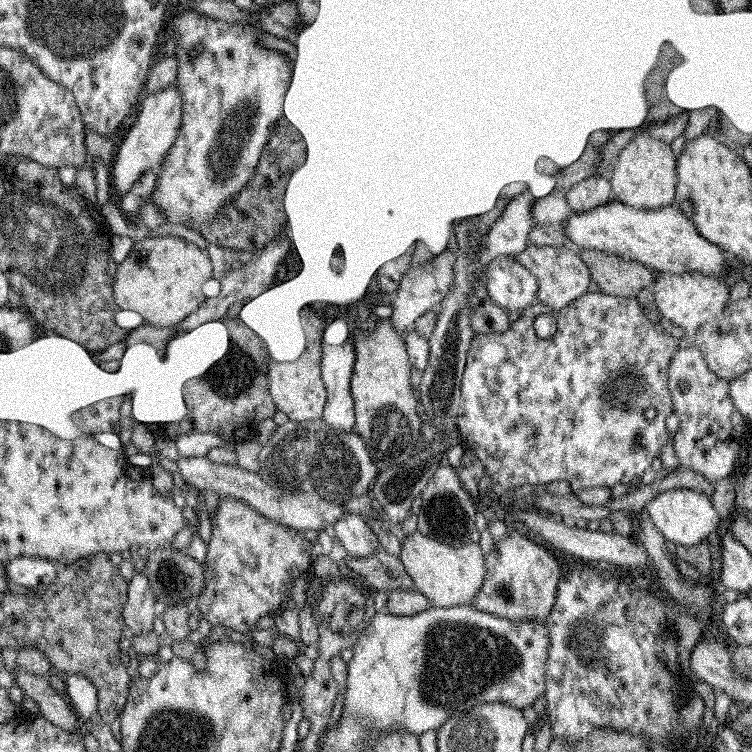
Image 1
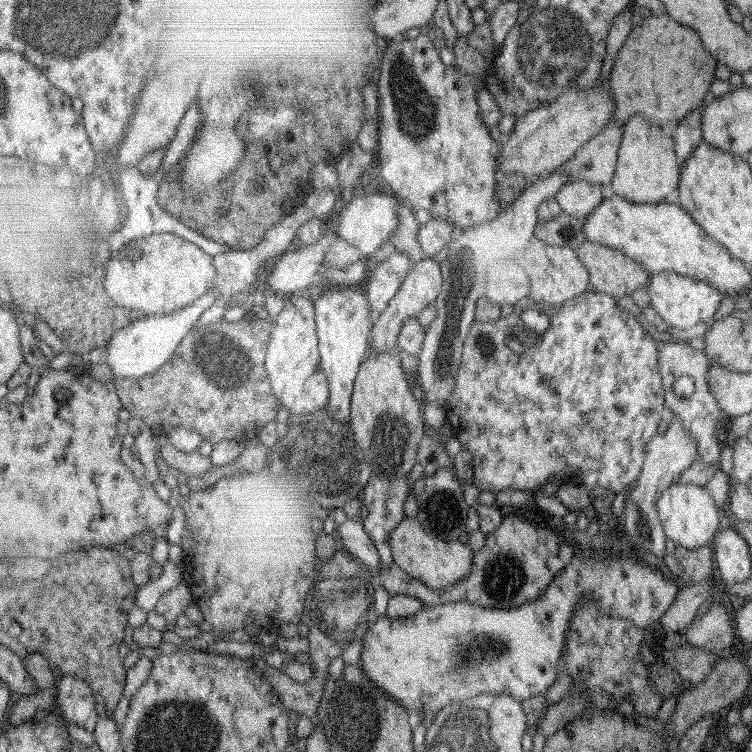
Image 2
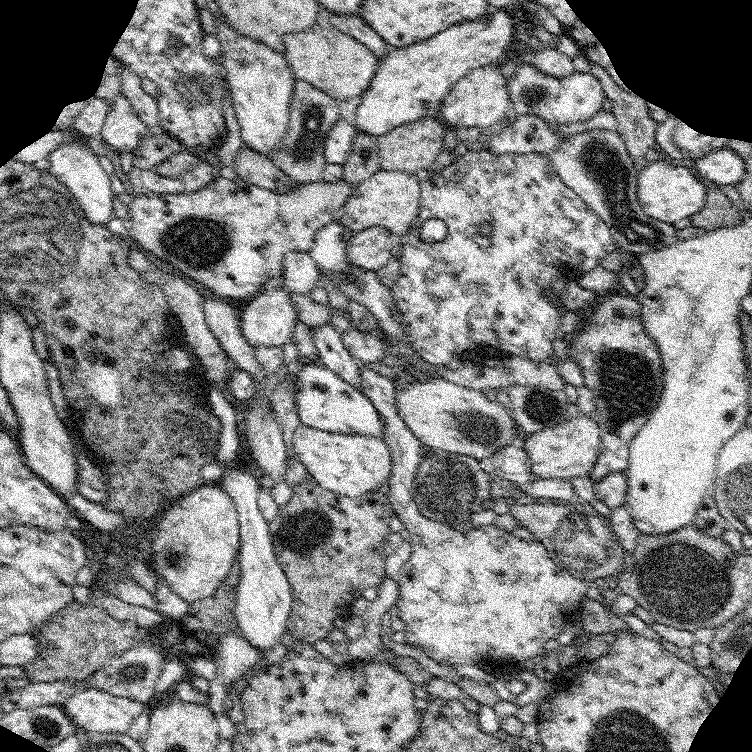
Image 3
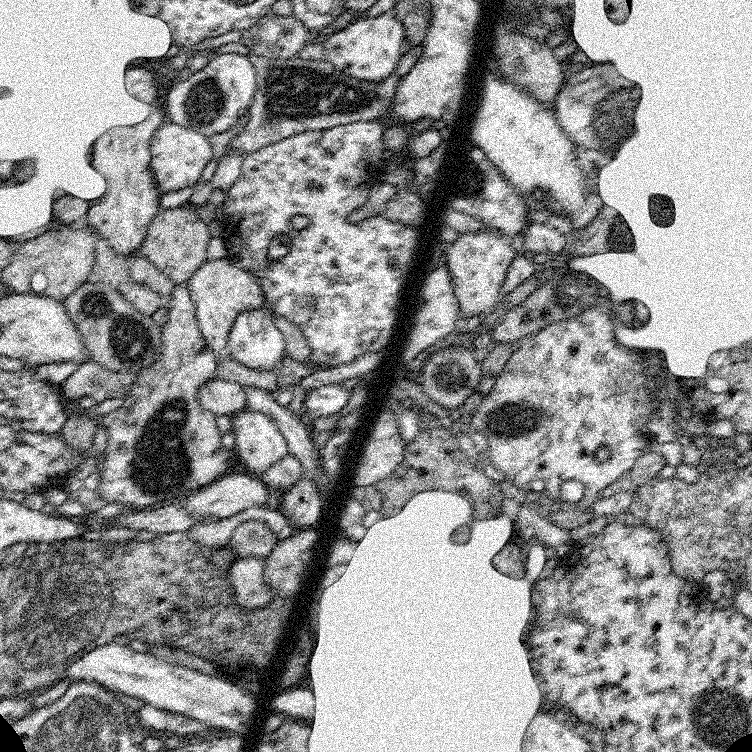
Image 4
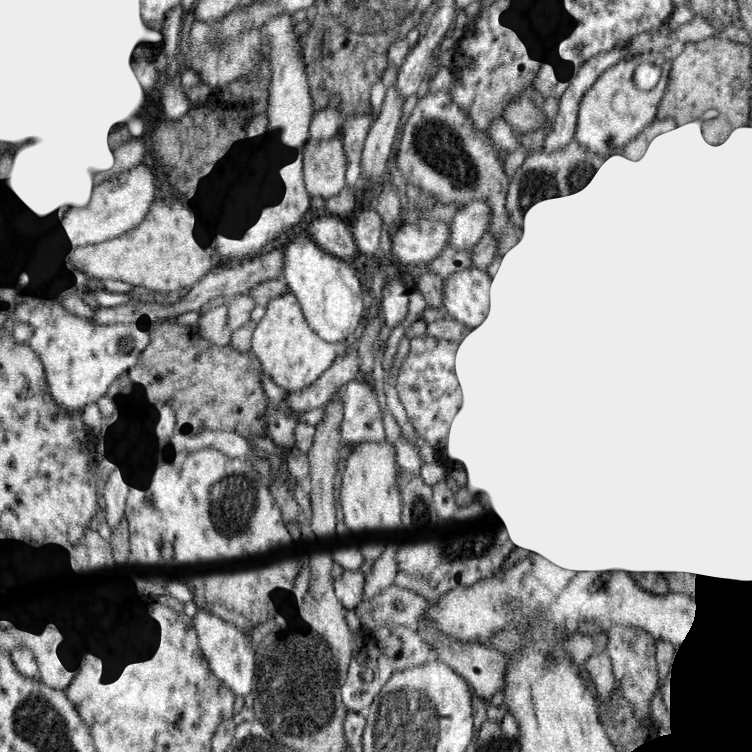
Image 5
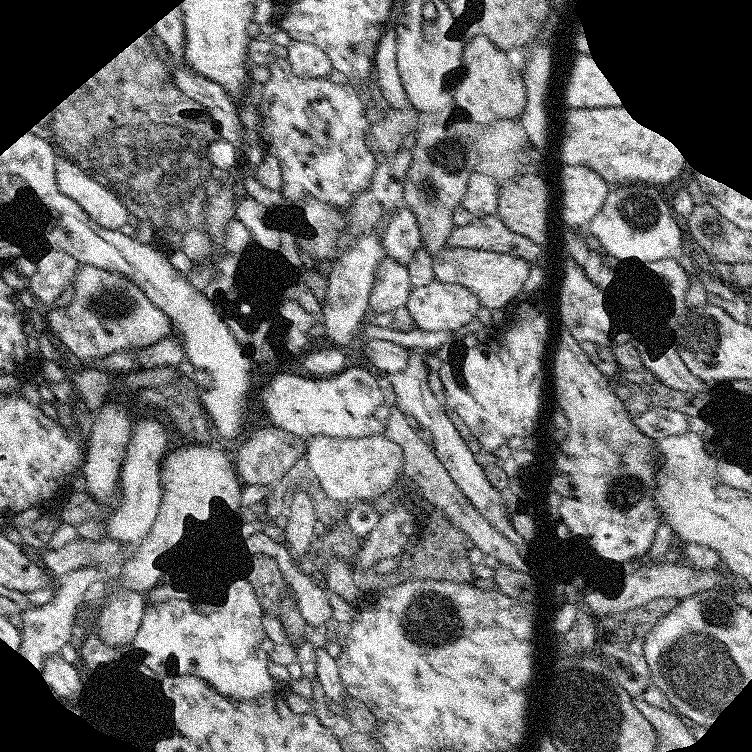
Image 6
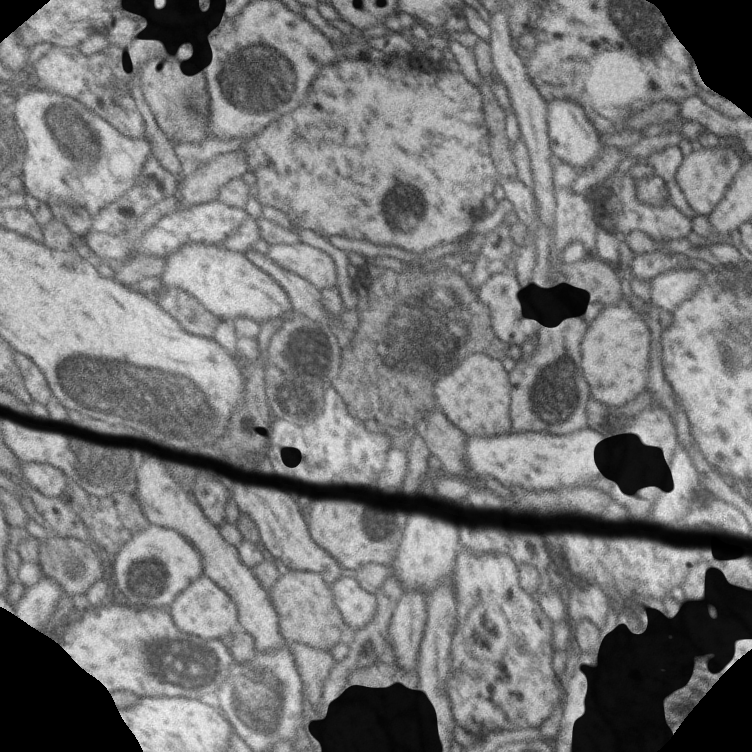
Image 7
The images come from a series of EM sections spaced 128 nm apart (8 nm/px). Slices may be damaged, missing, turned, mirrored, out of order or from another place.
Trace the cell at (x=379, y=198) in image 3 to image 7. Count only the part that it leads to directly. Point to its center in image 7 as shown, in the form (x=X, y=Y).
(x=356, y=531)

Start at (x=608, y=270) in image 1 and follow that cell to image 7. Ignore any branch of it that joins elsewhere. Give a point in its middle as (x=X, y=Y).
(x=304, y=606)

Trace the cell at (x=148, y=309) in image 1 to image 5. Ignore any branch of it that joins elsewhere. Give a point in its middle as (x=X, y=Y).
(x=171, y=248)

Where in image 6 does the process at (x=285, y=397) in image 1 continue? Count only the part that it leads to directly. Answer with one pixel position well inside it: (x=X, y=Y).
(x=364, y=468)

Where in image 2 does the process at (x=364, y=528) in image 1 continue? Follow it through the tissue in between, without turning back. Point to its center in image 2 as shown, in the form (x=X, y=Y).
(x=351, y=535)

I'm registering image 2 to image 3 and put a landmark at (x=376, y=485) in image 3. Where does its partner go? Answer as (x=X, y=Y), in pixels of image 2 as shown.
(x=290, y=396)

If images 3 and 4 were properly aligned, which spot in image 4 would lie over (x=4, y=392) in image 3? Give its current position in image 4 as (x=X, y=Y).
(x=181, y=713)

